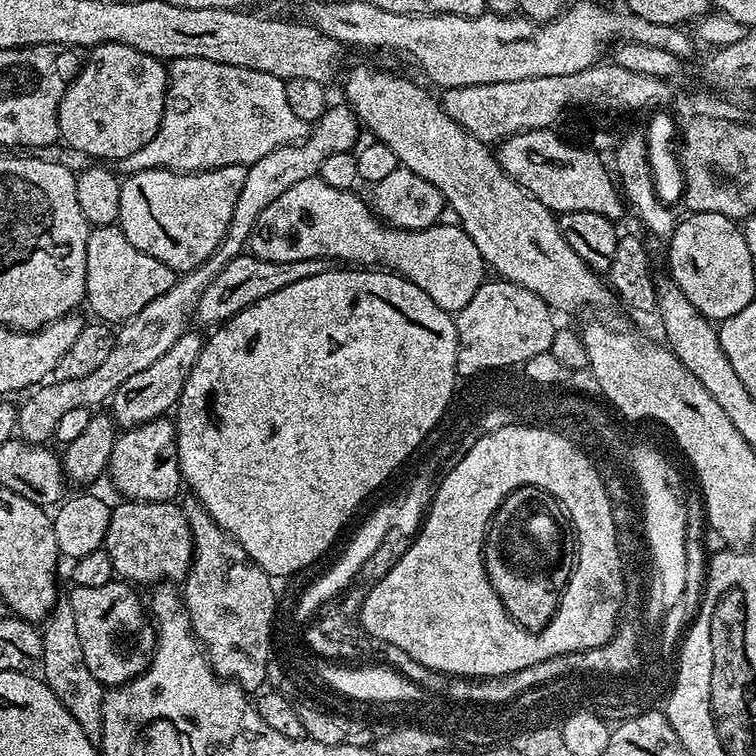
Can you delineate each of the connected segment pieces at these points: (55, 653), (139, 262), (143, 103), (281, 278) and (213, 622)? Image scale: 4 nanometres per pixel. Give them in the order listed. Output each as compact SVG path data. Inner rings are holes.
M67 598L57 599L52 607L52 613L43 621L42 631L42 658L39 667L44 668L42 679L44 683L58 694L58 702L70 710L74 722L82 726L82 734L94 742L102 738L102 706L104 705L105 685L90 674L86 667L86 657L82 655L82 641L78 639L78 626L74 623L74 606L70 606Z
M101 224L93 227L88 234L86 242L86 308L93 312L95 319L100 322L107 322L112 326L119 326L124 321L134 318L138 310L142 310L154 298L162 298L170 286L178 278L176 271L166 262L158 262L158 258L150 258L150 254L142 254L138 246L130 243L124 231L116 224Z
M97 44L87 53L80 73L70 82L66 94L60 103L58 122L63 143L74 150L82 150L90 158L100 162L115 162L142 150L154 134L164 113L164 96L168 93L168 70L163 60L134 50L121 44Z
M241 254L228 263L225 268L202 290L202 298L198 298L195 319L204 324L219 326L234 314L246 310L258 298L266 298L266 294L274 294L274 290L282 290L282 286L290 286L290 282L302 282L302 278L314 278L314 274L326 271L325 261L303 260L302 262L270 262L251 254Z
M185 495L182 507L192 531L192 565L182 581L182 599L192 623L192 635L200 641L208 663L223 680L240 685L245 693L255 693L265 687L268 659L272 656L272 619L276 616L273 577L262 571L240 543L210 518L195 496Z

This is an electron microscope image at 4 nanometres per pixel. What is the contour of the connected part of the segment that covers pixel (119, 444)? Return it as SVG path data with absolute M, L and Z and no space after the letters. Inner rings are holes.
M161 418L121 431L114 442L114 450L110 450L106 476L112 479L113 486L121 492L124 500L175 501L182 489L175 423Z

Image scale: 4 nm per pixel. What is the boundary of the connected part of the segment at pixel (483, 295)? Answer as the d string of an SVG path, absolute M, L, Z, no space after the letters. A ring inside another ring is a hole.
M503 278L485 279L474 298L454 316L457 377L475 377L493 368L512 370L523 366L534 354L551 352L558 327L552 316L553 309L538 294Z

